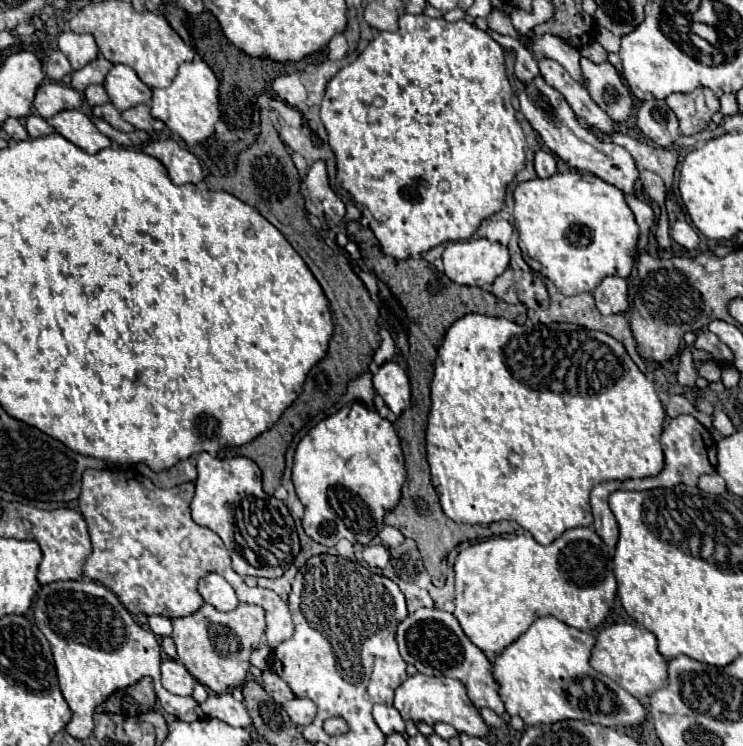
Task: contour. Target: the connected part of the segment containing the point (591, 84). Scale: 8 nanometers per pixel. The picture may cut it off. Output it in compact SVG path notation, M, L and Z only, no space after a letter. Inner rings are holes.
M581 58L581 74L585 78L587 92L599 104L599 108L615 122L625 122L633 110L633 98L615 68L609 62L595 64Z

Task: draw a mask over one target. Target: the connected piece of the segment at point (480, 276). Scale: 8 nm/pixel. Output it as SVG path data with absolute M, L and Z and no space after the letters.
M487 238L449 242L443 252L445 274L455 284L489 286L509 266L509 252Z

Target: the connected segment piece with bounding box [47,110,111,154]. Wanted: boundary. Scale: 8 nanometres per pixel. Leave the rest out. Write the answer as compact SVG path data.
M63 110L47 120L63 138L85 150L87 154L97 154L99 150L111 146L111 140L103 136L91 118L81 110Z

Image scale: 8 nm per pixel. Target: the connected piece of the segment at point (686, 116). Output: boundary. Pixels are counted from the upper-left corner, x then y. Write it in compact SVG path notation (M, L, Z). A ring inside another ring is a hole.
M697 88L689 94L671 94L665 102L679 118L685 136L703 132L711 116L719 112L719 98L709 88Z

